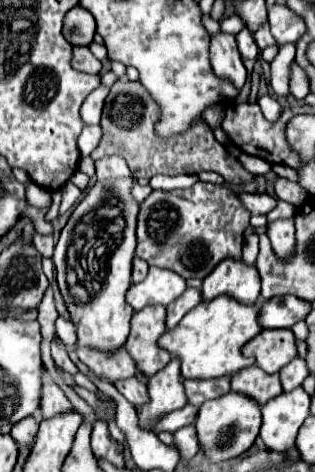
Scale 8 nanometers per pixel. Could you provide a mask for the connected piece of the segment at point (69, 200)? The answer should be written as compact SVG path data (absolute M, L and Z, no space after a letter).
M68 181L60 191L62 191L62 205L60 205L60 213L64 215L70 207L74 207L74 205L78 203L78 199L80 199L82 191L80 191L72 181Z

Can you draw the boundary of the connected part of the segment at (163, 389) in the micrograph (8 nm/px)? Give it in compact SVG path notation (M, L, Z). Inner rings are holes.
M172 357L164 369L148 379L148 395L150 403L144 405L138 413L140 427L144 429L152 429L160 417L188 403L184 393L184 379L180 377L180 361Z

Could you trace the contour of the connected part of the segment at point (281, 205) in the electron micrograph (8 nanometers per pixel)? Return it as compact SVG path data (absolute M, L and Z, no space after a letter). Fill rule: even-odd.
M278 199L278 205L276 205L266 217L268 217L268 221L274 221L274 219L278 219L278 217L282 217L282 219L286 219L286 217L294 217L294 213L296 213L294 205L290 205L290 203Z

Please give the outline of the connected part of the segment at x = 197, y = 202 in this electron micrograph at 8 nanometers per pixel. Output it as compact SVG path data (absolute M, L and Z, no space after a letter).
M194 183L190 189L174 189L174 191L152 191L142 203L138 213L138 227L136 227L136 255L144 259L148 265L164 267L178 273L184 279L198 277L204 279L212 273L212 269L226 257L240 259L242 245L244 245L244 231L248 229L250 213L242 207L238 194L224 185L212 183Z

